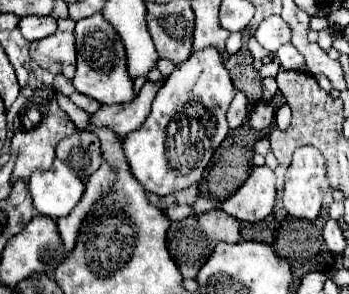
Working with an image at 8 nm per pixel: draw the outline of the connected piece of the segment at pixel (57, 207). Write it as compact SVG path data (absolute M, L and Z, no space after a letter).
M55 158L49 170L35 170L31 174L29 190L39 214L61 218L69 216L79 204L85 192L85 182Z

